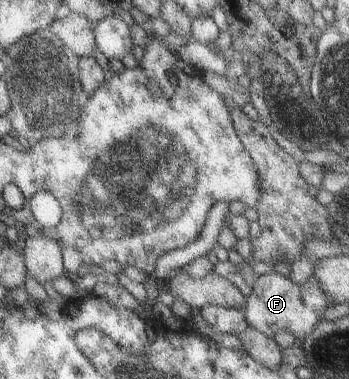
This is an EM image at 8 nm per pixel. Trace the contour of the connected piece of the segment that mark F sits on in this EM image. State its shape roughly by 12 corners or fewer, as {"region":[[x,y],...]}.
{"region":[[264,273],[244,320],[266,338],[299,343],[332,305],[314,275],[304,284]]}

